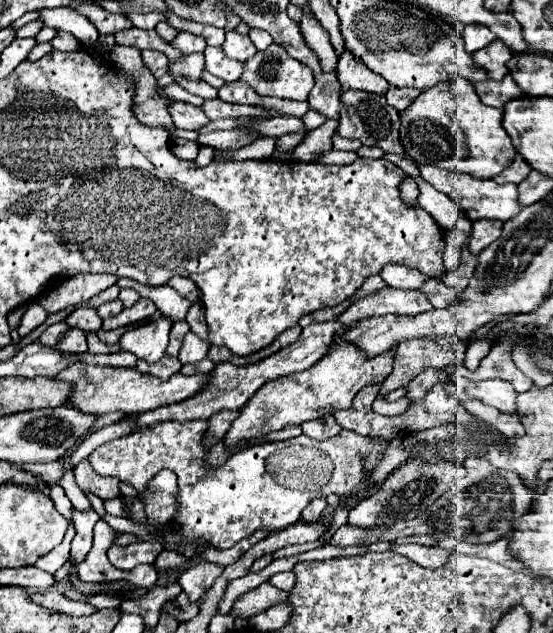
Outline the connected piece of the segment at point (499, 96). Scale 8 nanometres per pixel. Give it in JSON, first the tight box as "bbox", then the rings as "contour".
{"bbox":[475,74,521,108],"contour":[[[507,74],[501,82],[495,80],[483,80],[475,84],[475,92],[481,98],[483,104],[493,106],[493,108],[503,108],[509,100],[521,98],[521,88],[517,88],[517,84],[513,84],[513,78]]]}

